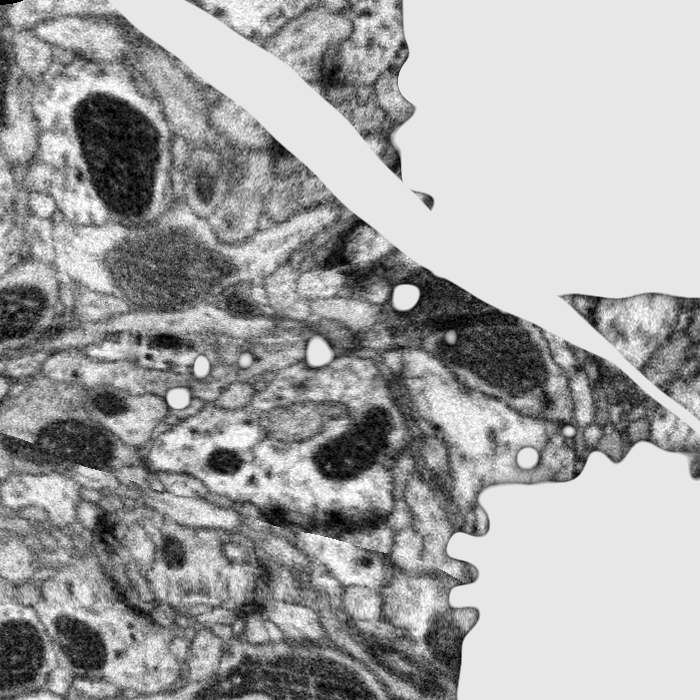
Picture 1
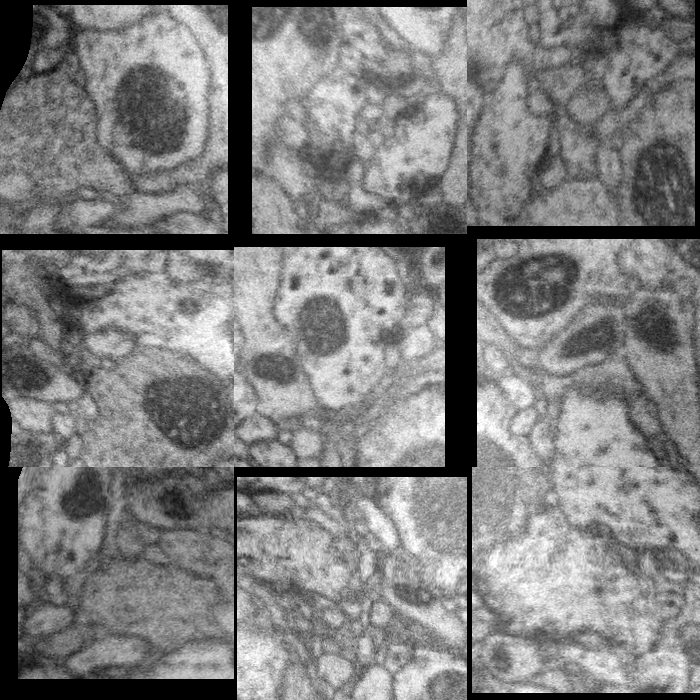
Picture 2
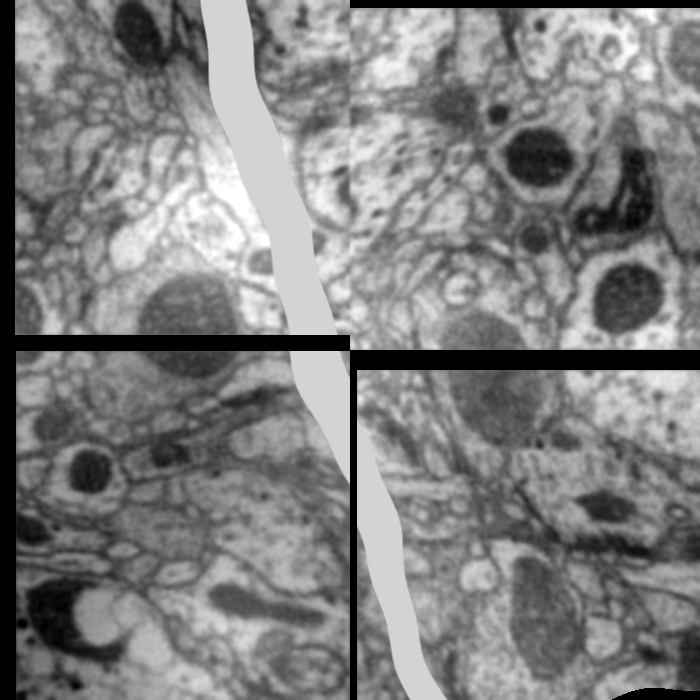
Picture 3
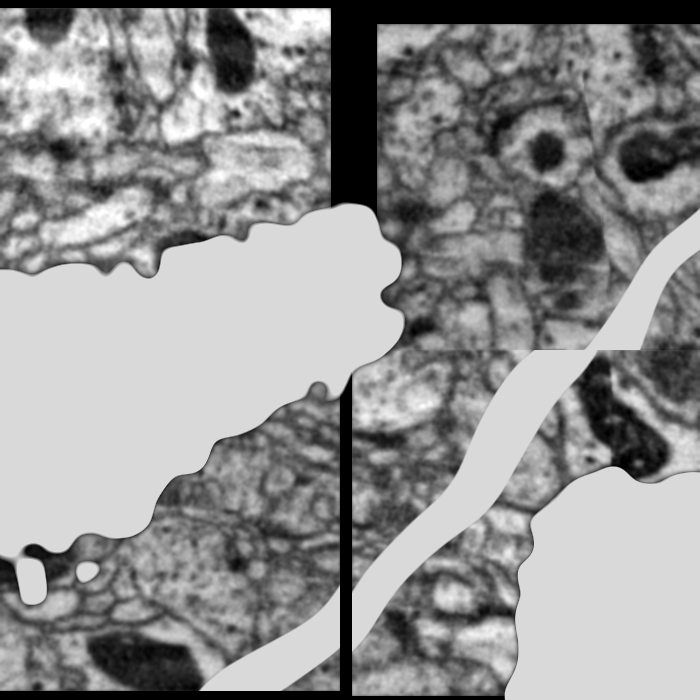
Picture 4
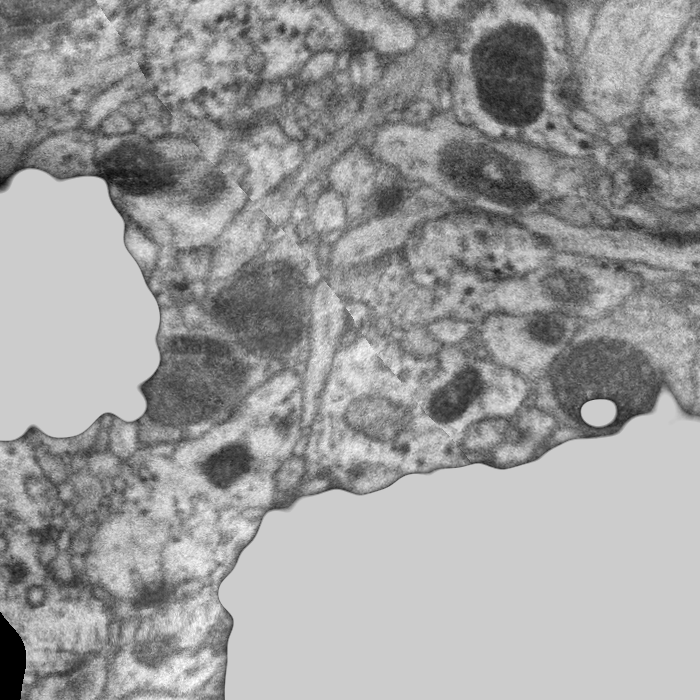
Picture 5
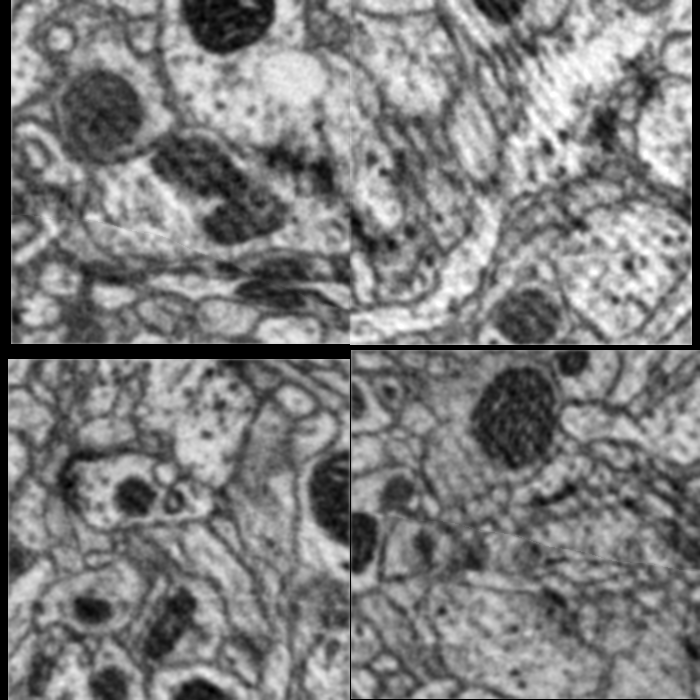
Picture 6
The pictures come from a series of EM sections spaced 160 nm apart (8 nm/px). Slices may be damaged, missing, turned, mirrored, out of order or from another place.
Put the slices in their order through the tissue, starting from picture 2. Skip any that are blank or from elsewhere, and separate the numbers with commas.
2, 3, 6, 4, 5, 1

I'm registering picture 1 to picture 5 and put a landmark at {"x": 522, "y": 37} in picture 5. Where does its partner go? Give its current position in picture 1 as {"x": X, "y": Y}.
{"x": 112, "y": 108}

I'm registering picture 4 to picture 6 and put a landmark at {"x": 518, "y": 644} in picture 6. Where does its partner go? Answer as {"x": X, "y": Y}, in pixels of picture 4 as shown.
{"x": 195, "y": 581}

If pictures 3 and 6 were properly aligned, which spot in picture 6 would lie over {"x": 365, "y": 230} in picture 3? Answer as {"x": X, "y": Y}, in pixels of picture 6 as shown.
{"x": 648, "y": 325}

